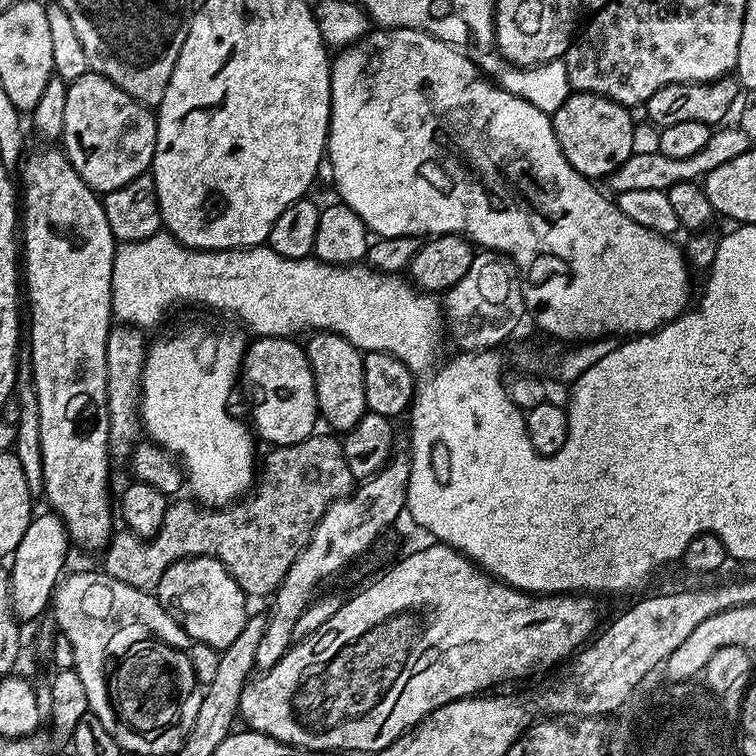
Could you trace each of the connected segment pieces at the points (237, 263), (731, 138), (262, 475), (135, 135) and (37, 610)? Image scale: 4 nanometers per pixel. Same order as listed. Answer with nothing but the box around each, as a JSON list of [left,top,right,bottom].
[[112,230,446,374],[606,126,750,194],[102,434,354,597],[62,70,156,194],[8,510,68,621]]

